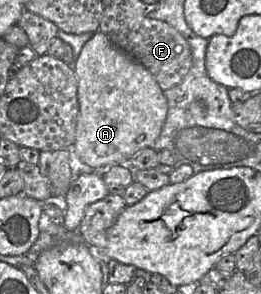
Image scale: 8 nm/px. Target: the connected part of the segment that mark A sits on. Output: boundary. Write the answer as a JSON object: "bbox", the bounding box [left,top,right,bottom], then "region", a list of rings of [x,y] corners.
{"bbox":[71,32,168,171],"region":[[[96,32],[82,47],[73,70],[78,81],[79,111],[71,151],[82,163],[100,171],[153,146],[166,119],[168,105],[157,81],[140,62],[116,47],[105,34]]]}

